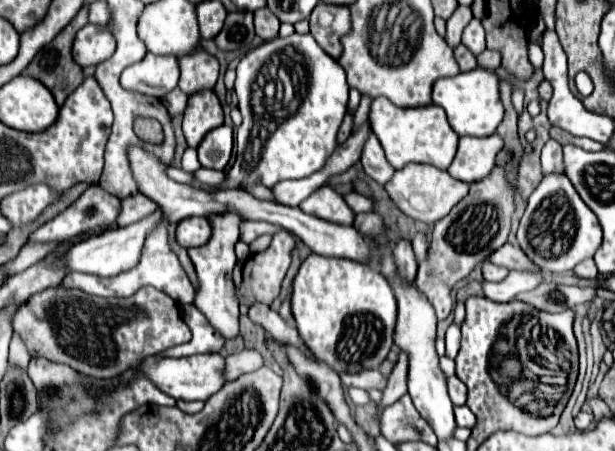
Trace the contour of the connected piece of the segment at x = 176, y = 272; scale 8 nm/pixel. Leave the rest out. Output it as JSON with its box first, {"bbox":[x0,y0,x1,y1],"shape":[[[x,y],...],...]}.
{"bbox":[62,217,196,305],"shape":[[[164,217],[162,223],[158,225],[158,229],[148,235],[148,239],[144,243],[144,249],[142,249],[142,257],[140,257],[136,267],[132,267],[132,269],[128,269],[128,271],[120,273],[120,275],[114,275],[114,277],[98,277],[98,275],[88,275],[88,273],[74,271],[74,273],[64,277],[62,285],[66,289],[80,289],[80,291],[84,291],[88,295],[96,295],[96,297],[130,297],[140,287],[152,285],[152,287],[164,291],[166,295],[174,297],[174,301],[178,301],[178,305],[192,303],[196,289],[188,281],[178,257],[170,251],[170,247],[168,247],[168,231],[166,229],[168,229],[168,221]]]}

